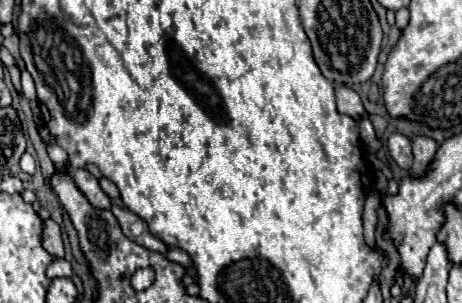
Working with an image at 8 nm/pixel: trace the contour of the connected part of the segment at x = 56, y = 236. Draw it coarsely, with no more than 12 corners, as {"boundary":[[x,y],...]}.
{"boundary":[[51,218],[43,221],[42,248],[64,258],[62,232]]}

